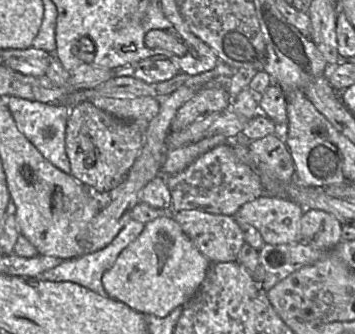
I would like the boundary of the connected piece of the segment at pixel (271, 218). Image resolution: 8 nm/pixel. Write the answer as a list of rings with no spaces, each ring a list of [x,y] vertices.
[[[263,194],[262,196],[242,205],[233,215],[233,218],[238,224],[248,223],[255,227],[260,232],[266,244],[290,244],[302,242],[300,222],[303,212],[304,209],[291,200]]]

